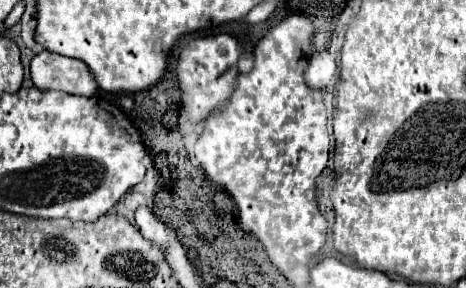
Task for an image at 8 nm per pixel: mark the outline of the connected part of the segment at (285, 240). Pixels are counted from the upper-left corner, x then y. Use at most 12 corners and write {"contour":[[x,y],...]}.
{"contour":[[278,22],[194,156],[278,268],[326,242],[314,26]]}

